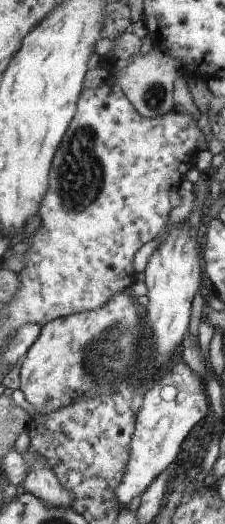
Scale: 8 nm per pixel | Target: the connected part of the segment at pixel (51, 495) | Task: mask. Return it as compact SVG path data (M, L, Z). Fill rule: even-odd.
M33 448L22 455L28 461L30 471L21 484L21 489L33 493L53 507L72 506L75 495L60 483L54 465Z

